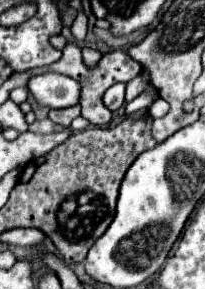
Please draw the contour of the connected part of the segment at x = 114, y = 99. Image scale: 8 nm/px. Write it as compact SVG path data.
M113 84L107 92L105 92L105 96L103 96L103 104L111 110L111 112L115 112L115 110L119 110L121 106L123 106L123 102L125 102L125 84Z

